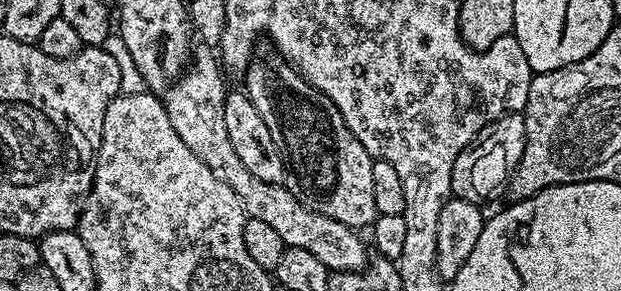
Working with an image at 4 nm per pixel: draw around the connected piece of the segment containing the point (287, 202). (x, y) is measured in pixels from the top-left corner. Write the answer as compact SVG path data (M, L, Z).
M200 46L193 51L190 63L183 76L168 89L163 97L164 109L168 111L170 126L178 130L178 138L214 170L242 202L248 216L259 218L282 237L282 242L290 248L310 250L318 262L322 262L332 272L358 272L365 267L364 244L360 241L361 233L355 228L347 228L334 218L326 218L298 202L294 194L283 184L267 184L262 178L254 178L246 166L242 166L234 146L230 143L230 134L226 134L224 117L224 76L221 61L211 47Z

